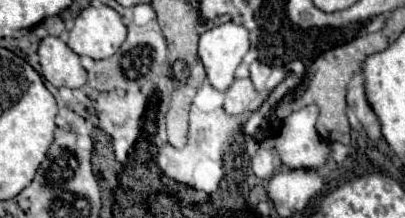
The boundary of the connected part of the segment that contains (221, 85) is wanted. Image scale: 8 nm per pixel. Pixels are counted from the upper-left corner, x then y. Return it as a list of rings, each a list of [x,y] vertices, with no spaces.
[[[225,22],[201,34],[199,56],[209,82],[217,90],[227,90],[235,80],[235,68],[249,50],[249,30],[235,22]]]

